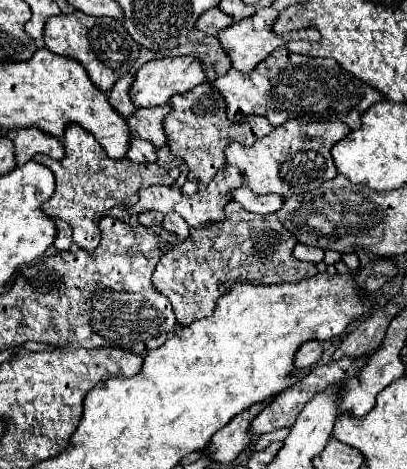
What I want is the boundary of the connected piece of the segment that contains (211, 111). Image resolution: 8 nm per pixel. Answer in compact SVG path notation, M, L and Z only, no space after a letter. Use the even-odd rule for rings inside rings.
M210 81L200 83L198 87L194 87L184 95L174 95L170 99L170 105L172 111L164 119L164 133L168 137L168 147L172 155L182 157L190 167L188 179L182 187L184 195L194 195L200 189L204 189L218 173L218 169L224 167L224 147L228 143L238 141L242 145L252 145L254 141L262 139L274 129L270 121L260 115L246 115L242 121L230 123L224 115L222 97L218 95L218 91L214 91Z

